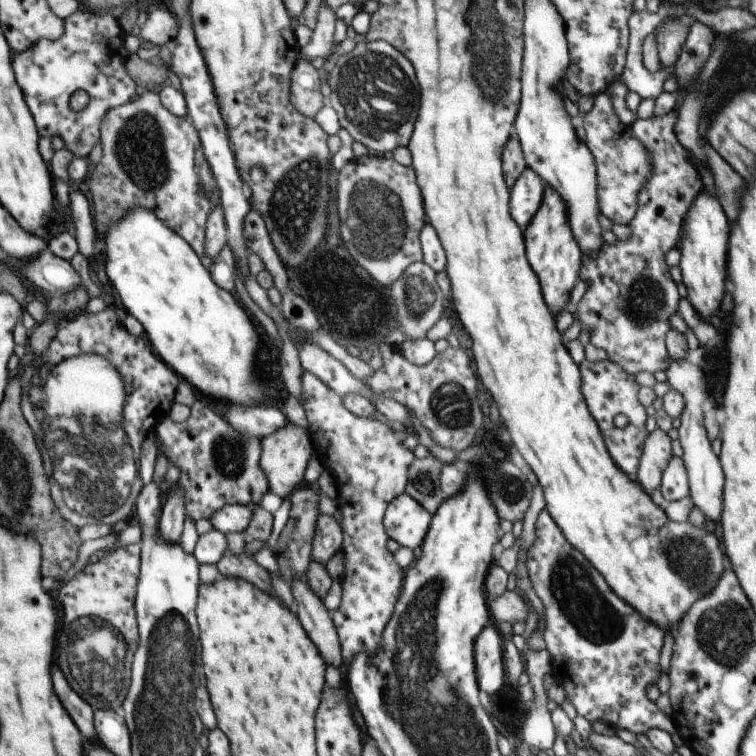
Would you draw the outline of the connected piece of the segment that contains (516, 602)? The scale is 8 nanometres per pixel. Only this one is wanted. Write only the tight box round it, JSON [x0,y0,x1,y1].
[488,589,530,627]

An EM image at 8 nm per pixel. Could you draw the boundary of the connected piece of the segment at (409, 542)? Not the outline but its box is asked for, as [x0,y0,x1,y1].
[383,492,431,548]

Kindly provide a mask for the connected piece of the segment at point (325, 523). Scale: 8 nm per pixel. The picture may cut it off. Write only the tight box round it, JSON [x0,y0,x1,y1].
[311,515,343,565]

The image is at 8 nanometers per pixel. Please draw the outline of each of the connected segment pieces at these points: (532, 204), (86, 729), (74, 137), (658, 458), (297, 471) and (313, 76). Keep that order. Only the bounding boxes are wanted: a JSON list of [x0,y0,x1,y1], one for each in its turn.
[[510,167,546,232],[52,666,96,741],[12,8,136,159],[638,429,672,495],[260,422,314,500],[290,56,327,118]]

